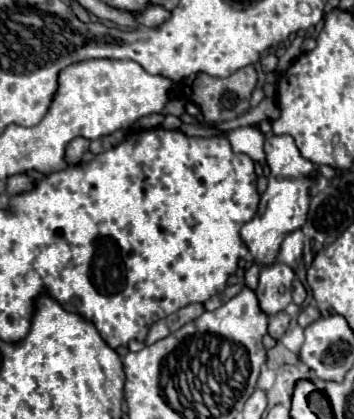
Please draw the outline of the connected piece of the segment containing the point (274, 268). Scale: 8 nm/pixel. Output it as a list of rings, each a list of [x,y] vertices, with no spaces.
[[[280,261],[260,267],[260,283],[256,287],[256,297],[264,313],[274,315],[292,301],[292,279],[294,271]]]

